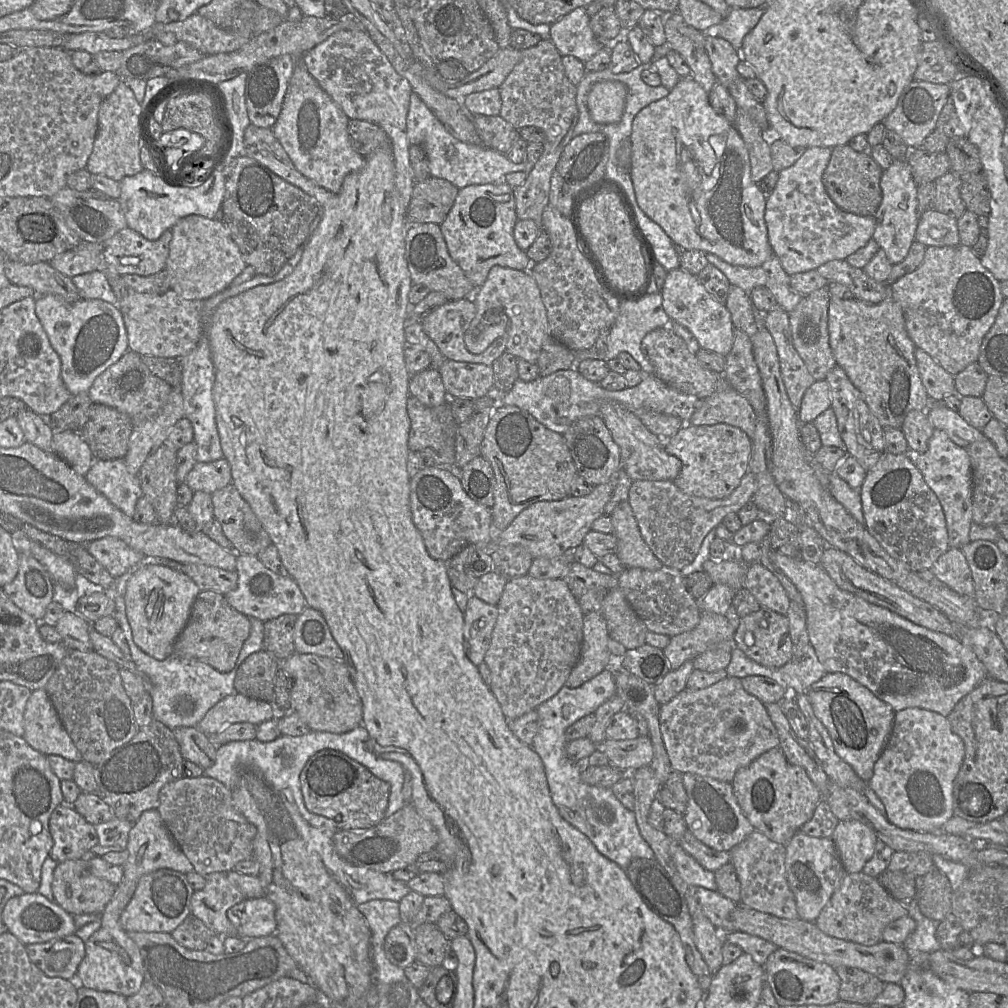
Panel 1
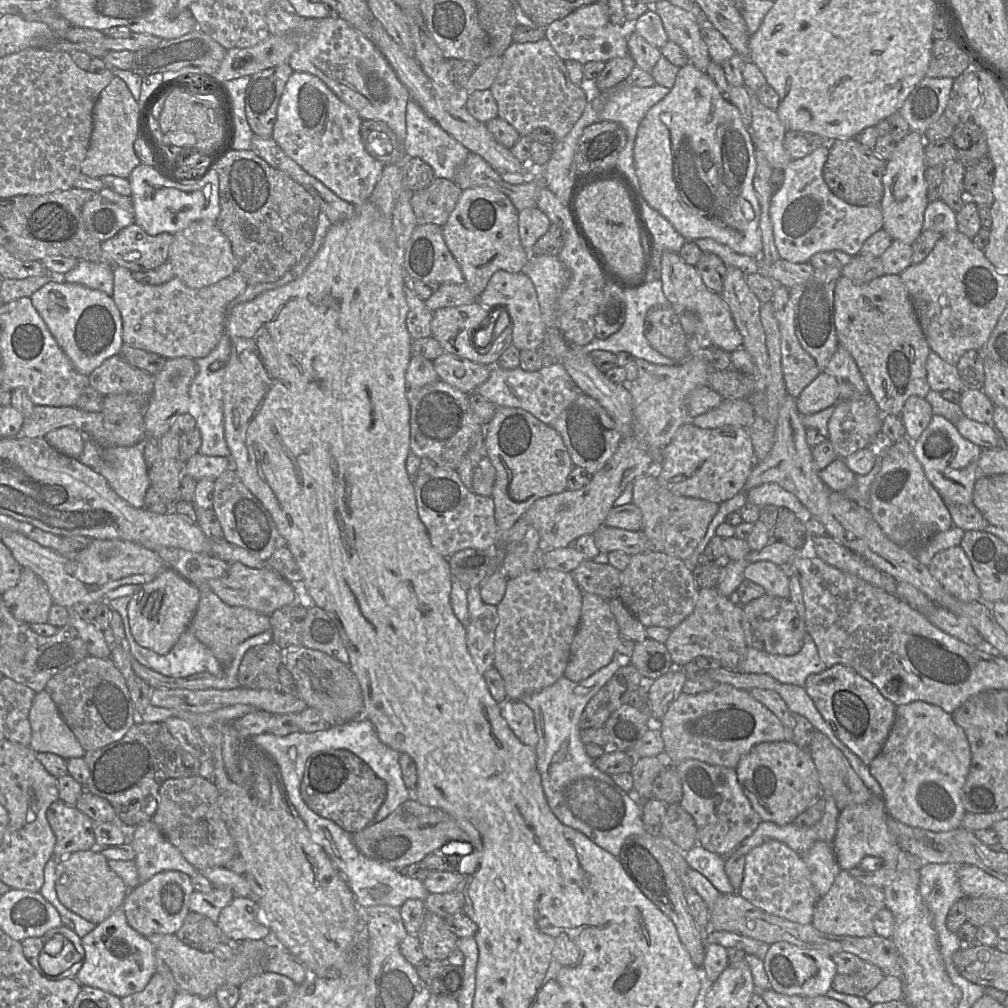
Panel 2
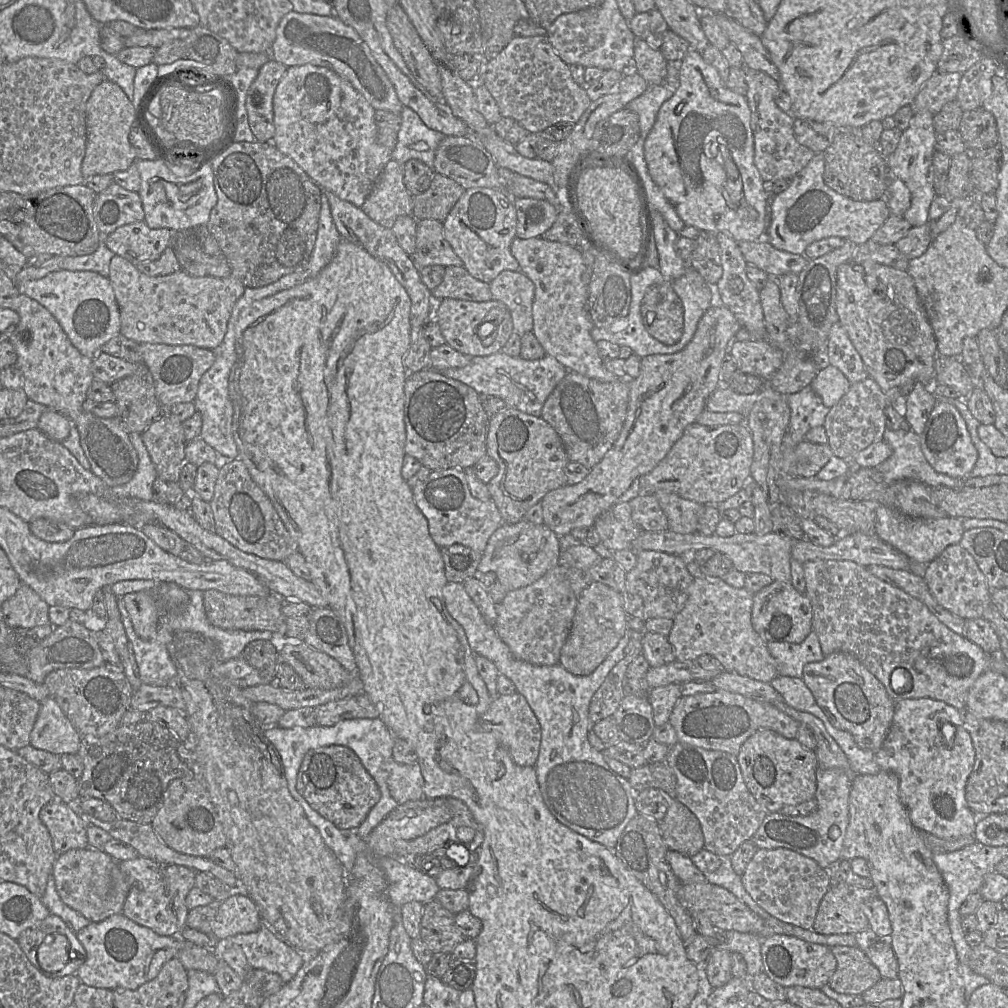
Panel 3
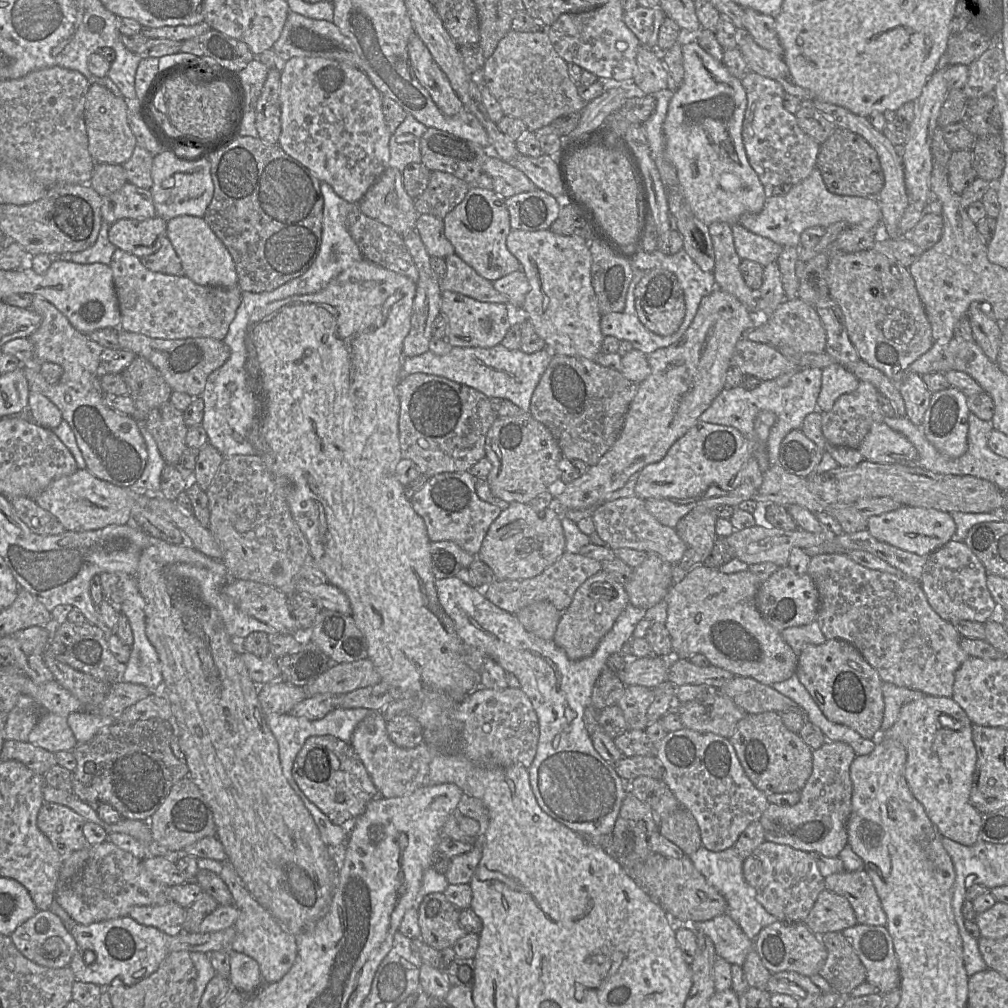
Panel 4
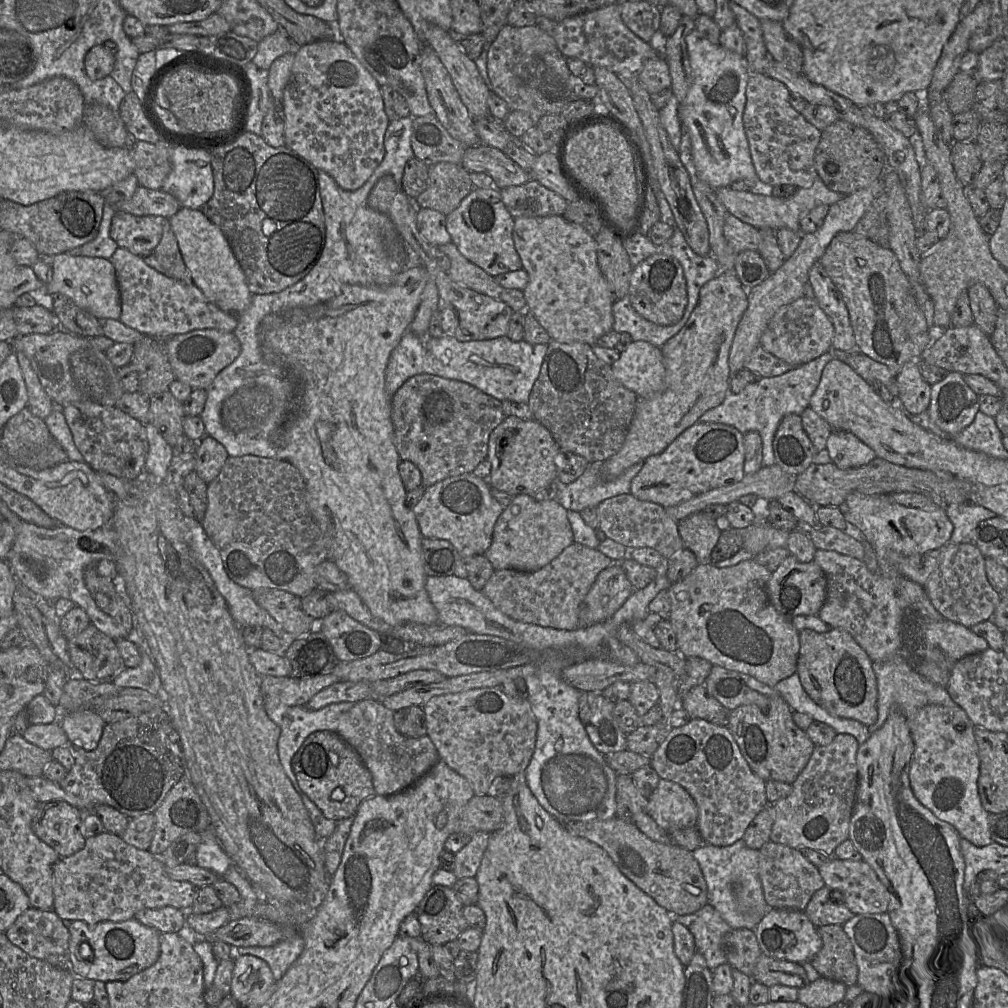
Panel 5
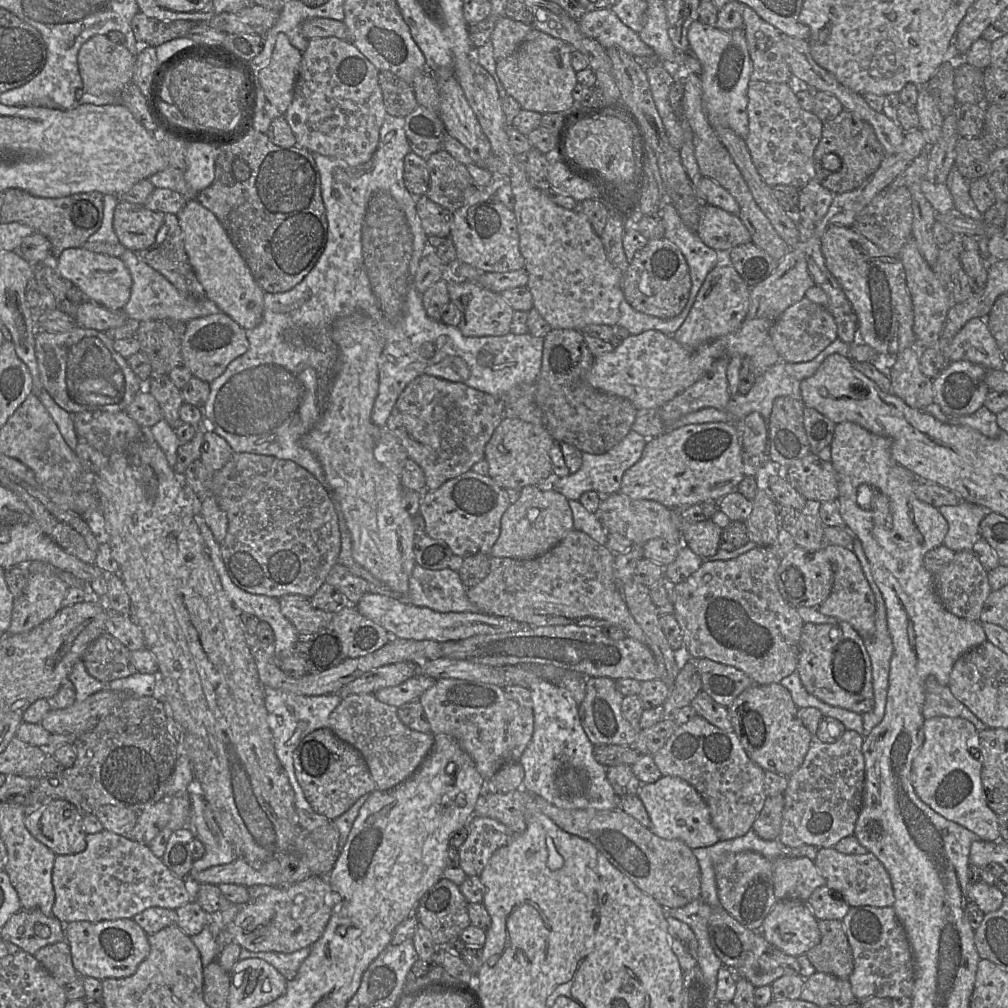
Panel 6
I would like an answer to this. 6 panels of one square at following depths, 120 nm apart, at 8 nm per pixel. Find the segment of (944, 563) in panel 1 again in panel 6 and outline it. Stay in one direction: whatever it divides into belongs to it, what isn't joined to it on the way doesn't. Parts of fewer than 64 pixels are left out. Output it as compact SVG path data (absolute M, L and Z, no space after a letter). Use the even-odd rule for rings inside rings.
M973 551L956 552L953 560L934 575L934 588L944 607L952 614L971 621L979 621L984 604L992 592L988 571Z

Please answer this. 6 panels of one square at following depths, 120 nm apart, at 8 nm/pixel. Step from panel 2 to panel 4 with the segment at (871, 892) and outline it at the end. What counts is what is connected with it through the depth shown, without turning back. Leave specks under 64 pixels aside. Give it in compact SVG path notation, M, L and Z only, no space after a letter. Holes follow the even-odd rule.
M824 889L805 920L807 927L822 936L828 932L842 932L857 924L856 915L849 901Z

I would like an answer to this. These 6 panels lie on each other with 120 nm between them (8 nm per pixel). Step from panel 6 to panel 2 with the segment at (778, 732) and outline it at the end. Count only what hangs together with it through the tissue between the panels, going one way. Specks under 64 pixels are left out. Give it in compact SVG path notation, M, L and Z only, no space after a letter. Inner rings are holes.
M793 741L760 743L741 758L735 769L744 794L762 821L778 825L793 824L802 812L822 796L819 775L809 750L800 748Z

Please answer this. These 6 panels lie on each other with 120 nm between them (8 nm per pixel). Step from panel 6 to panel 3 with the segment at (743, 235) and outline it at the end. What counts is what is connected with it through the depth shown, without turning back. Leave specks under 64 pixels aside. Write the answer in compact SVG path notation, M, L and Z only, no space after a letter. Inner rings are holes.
M766 239L737 243L747 264L761 269L770 277L778 278L787 273L799 275L808 262L804 255L778 250Z

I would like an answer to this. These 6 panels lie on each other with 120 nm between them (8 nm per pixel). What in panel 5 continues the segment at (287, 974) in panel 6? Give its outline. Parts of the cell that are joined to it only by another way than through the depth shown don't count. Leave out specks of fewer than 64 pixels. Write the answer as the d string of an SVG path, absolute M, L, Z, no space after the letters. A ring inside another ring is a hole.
M294 934L273 946L233 948L234 955L253 955L264 960L270 967L275 981L279 981L304 949L301 934Z

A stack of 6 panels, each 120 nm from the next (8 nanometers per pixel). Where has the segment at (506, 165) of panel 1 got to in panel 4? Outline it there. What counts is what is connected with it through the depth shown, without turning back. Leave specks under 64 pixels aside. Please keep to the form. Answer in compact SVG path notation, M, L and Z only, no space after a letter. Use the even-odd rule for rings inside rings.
M407 113L405 120L391 134L389 167L403 173L410 163L421 163L420 140L427 127Z

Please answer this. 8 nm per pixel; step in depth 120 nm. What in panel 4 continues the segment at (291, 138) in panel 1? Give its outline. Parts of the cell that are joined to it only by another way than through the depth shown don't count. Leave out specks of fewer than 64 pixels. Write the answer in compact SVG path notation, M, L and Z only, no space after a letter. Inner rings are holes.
M293 57L283 63L280 78L281 133L278 145L292 158L307 167L321 182L328 183L335 193L349 203L358 204L370 187L389 167L389 140L391 133L386 125L382 111L382 94L369 77L359 68L345 62L321 57Z

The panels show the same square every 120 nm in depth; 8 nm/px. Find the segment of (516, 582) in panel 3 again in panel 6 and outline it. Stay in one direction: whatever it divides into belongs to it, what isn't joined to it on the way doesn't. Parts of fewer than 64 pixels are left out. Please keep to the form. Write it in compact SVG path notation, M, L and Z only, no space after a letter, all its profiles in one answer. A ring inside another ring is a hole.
M527 485L521 489L519 499L504 512L500 535L489 555L519 560L533 559L547 553L573 529L572 510L563 494L558 490L542 491L537 485Z

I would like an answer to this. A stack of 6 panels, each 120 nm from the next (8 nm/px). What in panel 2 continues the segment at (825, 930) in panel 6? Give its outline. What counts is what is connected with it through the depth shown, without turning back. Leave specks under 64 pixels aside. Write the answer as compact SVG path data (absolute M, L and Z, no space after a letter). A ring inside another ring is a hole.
M841 952L831 958L836 964L832 989L839 993L865 997L884 978L880 968L854 954Z

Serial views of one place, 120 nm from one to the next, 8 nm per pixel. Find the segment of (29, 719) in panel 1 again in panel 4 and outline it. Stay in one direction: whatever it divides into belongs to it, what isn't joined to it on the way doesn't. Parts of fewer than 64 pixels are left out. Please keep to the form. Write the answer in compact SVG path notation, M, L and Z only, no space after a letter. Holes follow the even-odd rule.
M52 712L43 713L31 730L28 742L54 754L59 751L72 752L77 743L67 717Z

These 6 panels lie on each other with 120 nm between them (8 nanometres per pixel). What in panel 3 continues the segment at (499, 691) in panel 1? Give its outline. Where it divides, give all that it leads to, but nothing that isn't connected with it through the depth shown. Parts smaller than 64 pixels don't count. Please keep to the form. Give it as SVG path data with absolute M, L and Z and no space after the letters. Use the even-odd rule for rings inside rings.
M558 564L534 583L508 591L497 604L495 629L515 658L542 666L559 663L561 648L569 635L578 601L567 577L568 568Z

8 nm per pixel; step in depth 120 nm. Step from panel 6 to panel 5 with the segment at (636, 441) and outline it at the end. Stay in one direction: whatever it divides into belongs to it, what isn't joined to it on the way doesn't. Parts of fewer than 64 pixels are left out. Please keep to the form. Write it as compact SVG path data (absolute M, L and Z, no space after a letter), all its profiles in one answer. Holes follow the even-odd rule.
M591 462L574 482L560 486L557 500L565 509L581 512L614 496L630 494L631 481L643 464L638 462L614 480L605 481L601 478L602 462Z

